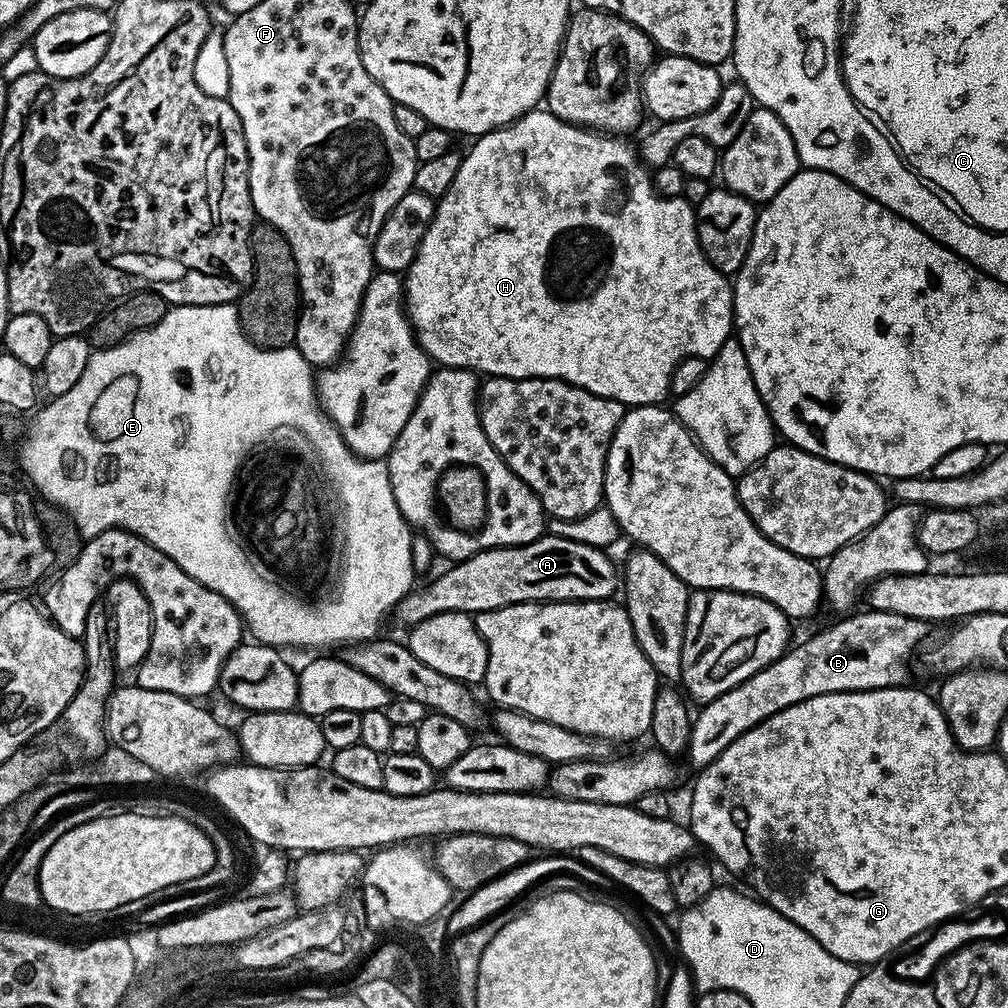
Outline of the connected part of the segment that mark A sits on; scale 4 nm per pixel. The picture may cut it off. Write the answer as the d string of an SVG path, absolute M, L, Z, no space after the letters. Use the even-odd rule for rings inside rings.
M551 534L513 548L488 548L465 560L455 561L421 592L409 592L402 602L396 604L394 620L411 626L443 612L475 614L511 604L607 600L618 592L618 568L612 565L608 555L605 549L586 546L586 542L574 542L570 538Z

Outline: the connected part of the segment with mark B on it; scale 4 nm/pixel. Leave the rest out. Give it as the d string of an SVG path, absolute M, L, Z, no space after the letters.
M863 610L857 616L845 615L837 624L824 628L821 632L813 634L809 640L804 640L800 645L789 647L783 656L779 656L772 664L767 664L758 674L746 678L737 688L730 689L726 694L707 701L699 713L695 713L692 721L692 733L686 753L696 763L697 769L702 769L726 746L730 746L742 734L746 734L754 726L758 726L766 718L786 710L786 706L794 706L806 698L814 698L831 692L869 692L871 688L891 688L905 683L908 676L907 656L917 651L923 645L929 635L929 625L923 620L906 618L902 614L890 614L889 612L873 612Z

